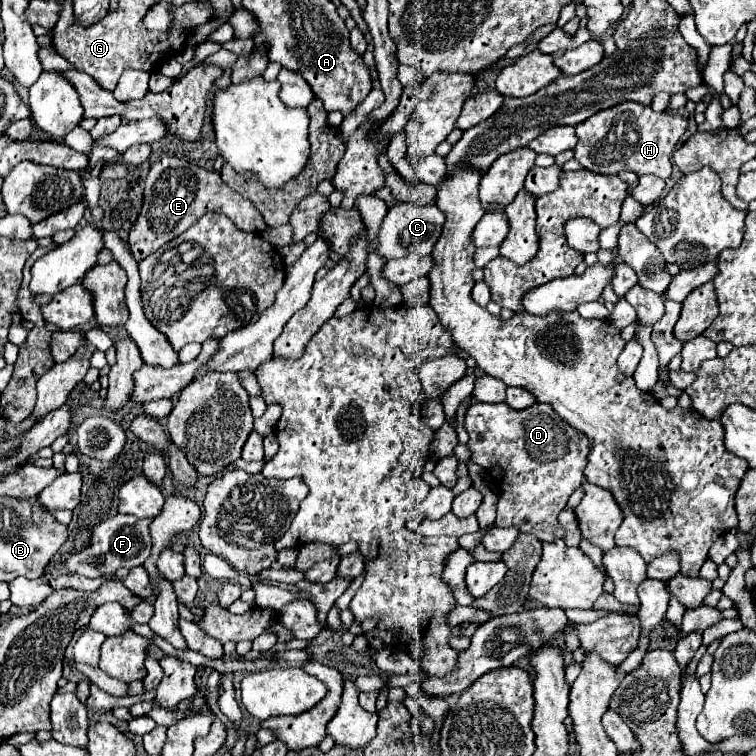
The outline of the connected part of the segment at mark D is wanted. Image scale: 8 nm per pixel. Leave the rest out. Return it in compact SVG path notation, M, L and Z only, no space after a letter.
M475 403L467 409L465 429L469 433L467 447L473 453L473 461L483 469L489 469L489 475L499 493L497 507L497 525L499 527L517 527L519 531L535 535L539 541L555 541L565 533L557 523L557 515L563 511L571 493L583 483L583 469L587 465L589 441L587 437L567 425L551 405L535 403L527 409L511 409L507 403Z

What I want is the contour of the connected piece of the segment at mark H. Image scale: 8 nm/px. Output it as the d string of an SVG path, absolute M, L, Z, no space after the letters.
M635 101L619 103L611 109L603 109L579 123L577 127L579 143L573 149L575 159L589 171L603 175L617 175L619 171L633 171L641 175L657 175L661 179L669 179L671 155L679 137L687 129L687 121L677 113L657 113L647 105L639 105Z

